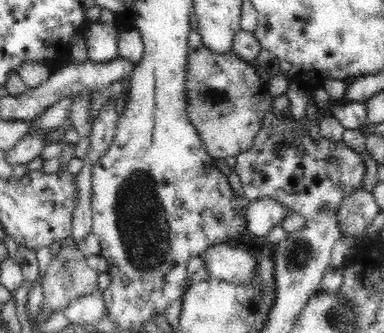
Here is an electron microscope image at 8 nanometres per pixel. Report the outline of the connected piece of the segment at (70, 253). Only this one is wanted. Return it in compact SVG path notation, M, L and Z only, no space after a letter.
M75 244L62 247L51 259L41 283L43 293L41 309L46 316L63 313L73 299L84 297L88 293L101 293L98 288L98 273L88 266L88 261Z

